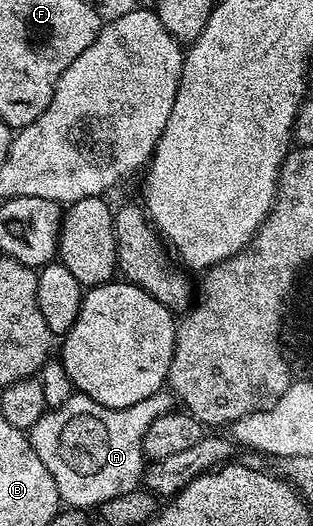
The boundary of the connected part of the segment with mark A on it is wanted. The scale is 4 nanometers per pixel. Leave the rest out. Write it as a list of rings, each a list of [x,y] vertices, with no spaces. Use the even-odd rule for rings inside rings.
[[[72,392],[65,404],[48,409],[46,414],[33,424],[29,431],[31,447],[41,456],[41,464],[49,468],[49,476],[57,484],[60,503],[67,508],[98,508],[103,502],[112,500],[121,493],[129,492],[140,485],[145,469],[143,441],[145,432],[153,420],[172,413],[173,398],[170,393],[160,392],[149,396],[149,400],[140,400],[138,404],[129,404],[129,408],[114,410],[97,404],[89,396]]]

